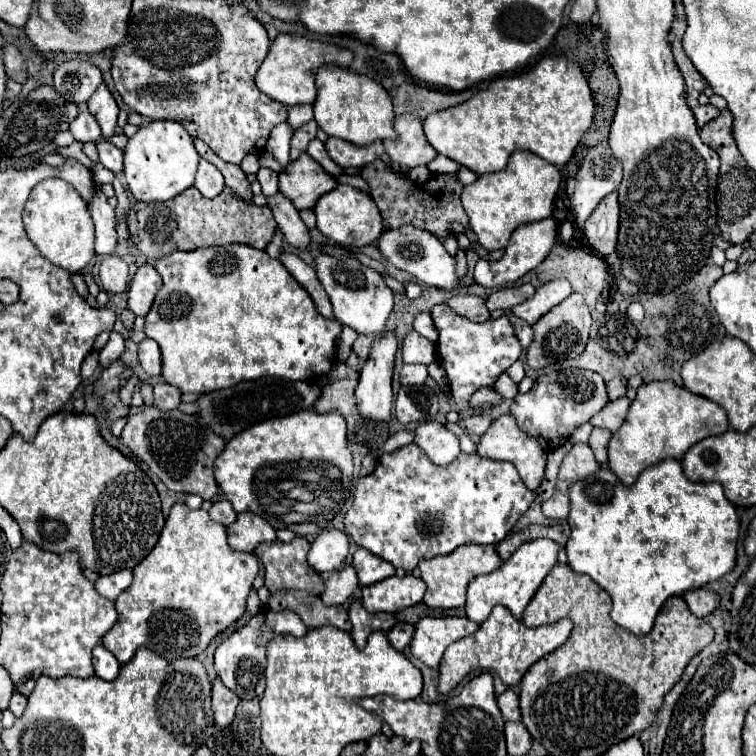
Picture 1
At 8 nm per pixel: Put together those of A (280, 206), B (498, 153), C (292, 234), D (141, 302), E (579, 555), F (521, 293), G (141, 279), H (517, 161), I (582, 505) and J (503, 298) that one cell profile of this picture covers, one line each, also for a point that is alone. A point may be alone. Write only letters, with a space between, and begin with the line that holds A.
A C
B
D G
E I
F J
H

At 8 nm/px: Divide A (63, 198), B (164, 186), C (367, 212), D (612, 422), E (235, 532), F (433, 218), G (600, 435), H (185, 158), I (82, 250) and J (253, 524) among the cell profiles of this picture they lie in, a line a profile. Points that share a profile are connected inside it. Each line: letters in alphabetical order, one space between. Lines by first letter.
A I
B H
C
D
E J
F
G

